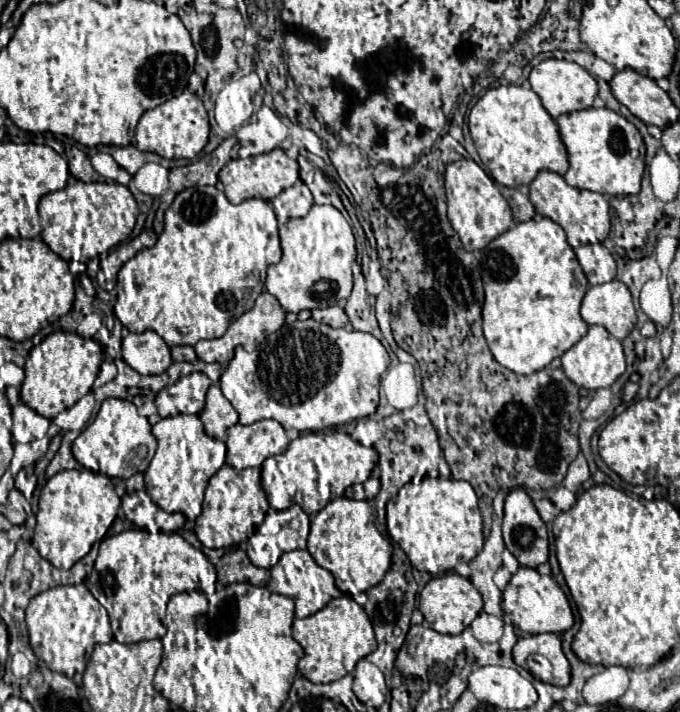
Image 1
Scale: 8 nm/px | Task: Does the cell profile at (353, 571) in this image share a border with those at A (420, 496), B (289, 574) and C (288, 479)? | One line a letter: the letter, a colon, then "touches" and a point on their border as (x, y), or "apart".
A: touches (391, 540)
B: touches (325, 569)
C: touches (327, 503)

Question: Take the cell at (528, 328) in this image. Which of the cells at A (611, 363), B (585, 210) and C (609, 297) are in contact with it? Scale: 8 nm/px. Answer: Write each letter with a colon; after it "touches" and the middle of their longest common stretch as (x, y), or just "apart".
A: touches (575, 343)
B: touches (560, 227)
C: touches (580, 306)

